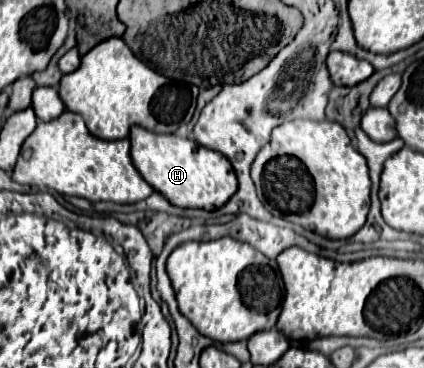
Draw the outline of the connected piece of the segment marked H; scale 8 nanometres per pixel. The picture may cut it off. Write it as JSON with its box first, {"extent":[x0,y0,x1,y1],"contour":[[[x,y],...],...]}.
{"extent":[128,126,238,210],"contour":[[[132,126],[128,140],[134,168],[156,192],[160,192],[174,206],[218,210],[238,188],[238,180],[228,158],[214,150],[206,150],[192,138],[154,134],[142,126]]]}

